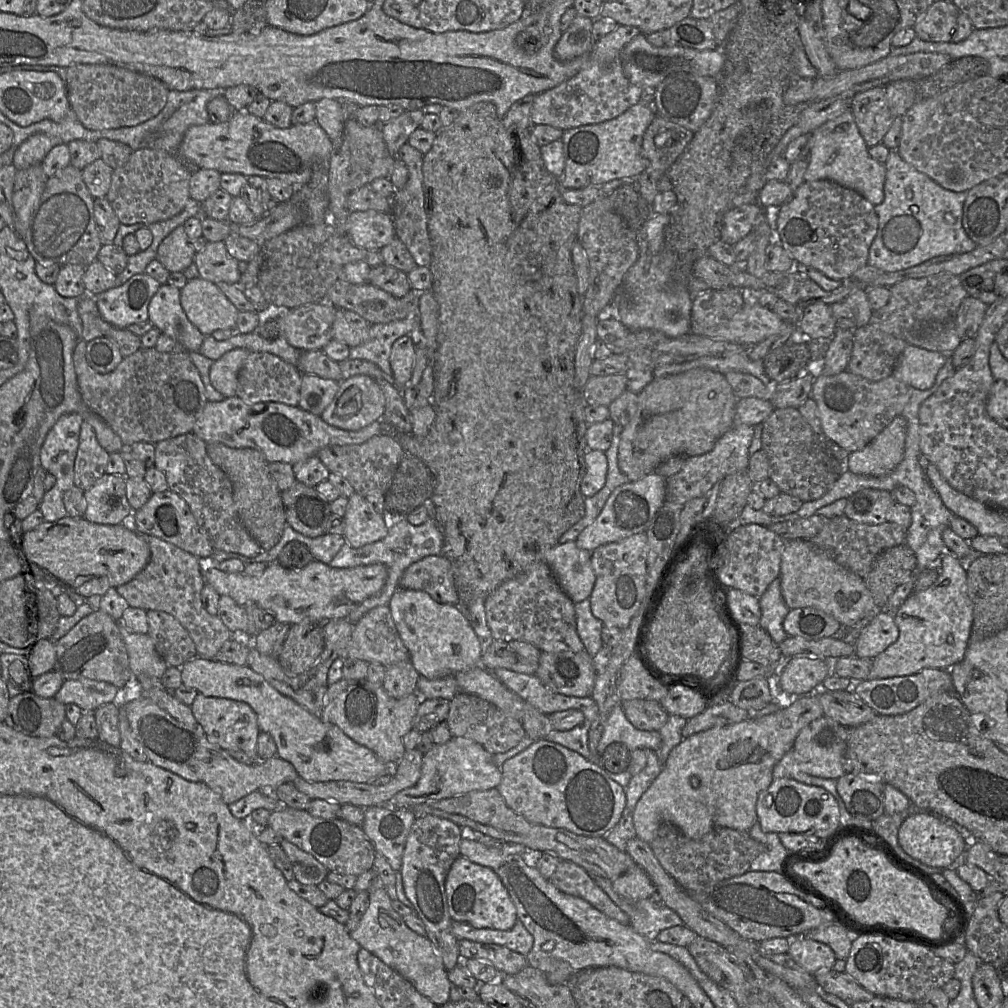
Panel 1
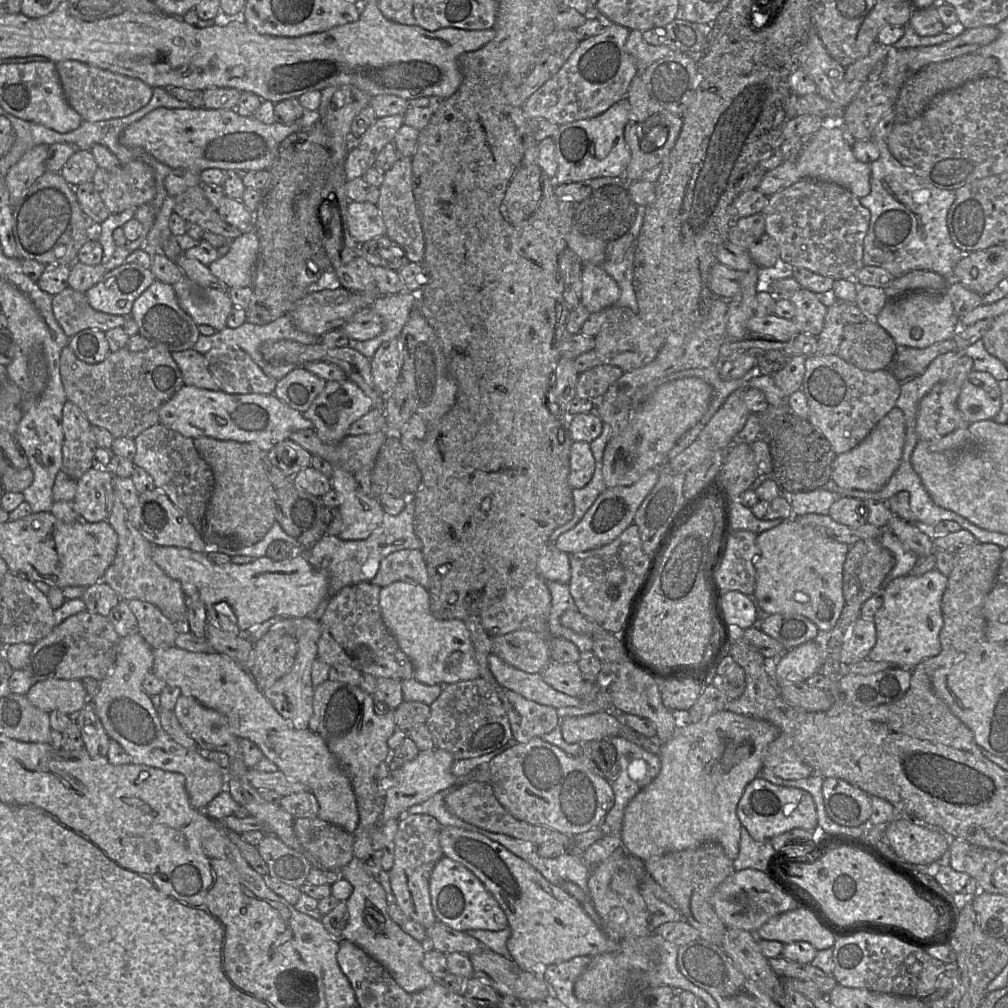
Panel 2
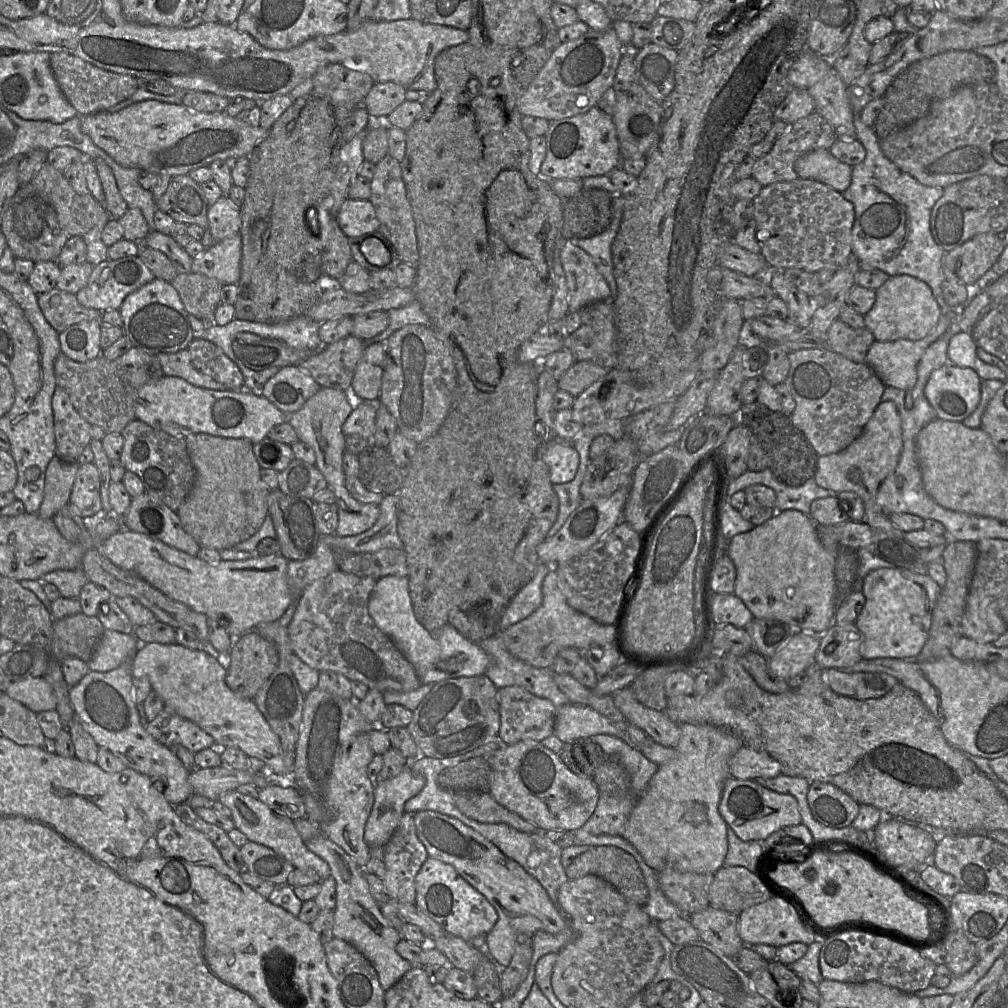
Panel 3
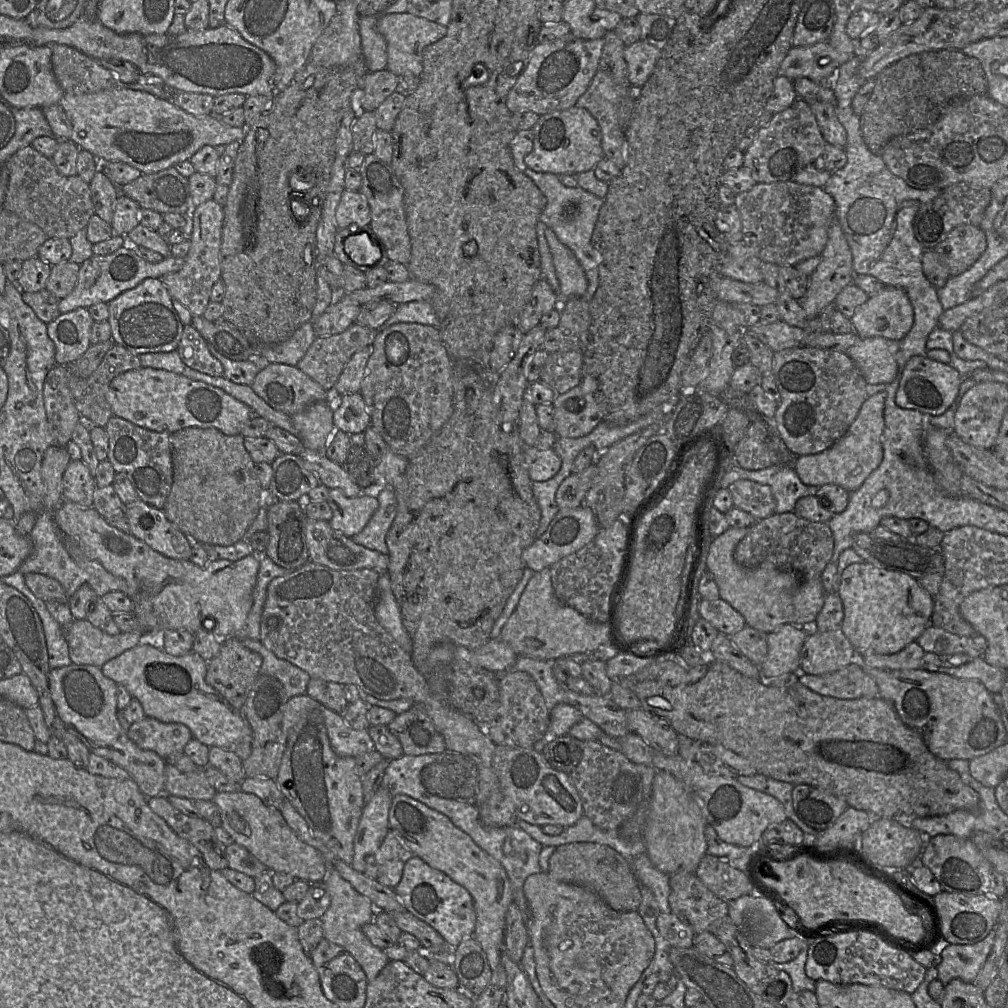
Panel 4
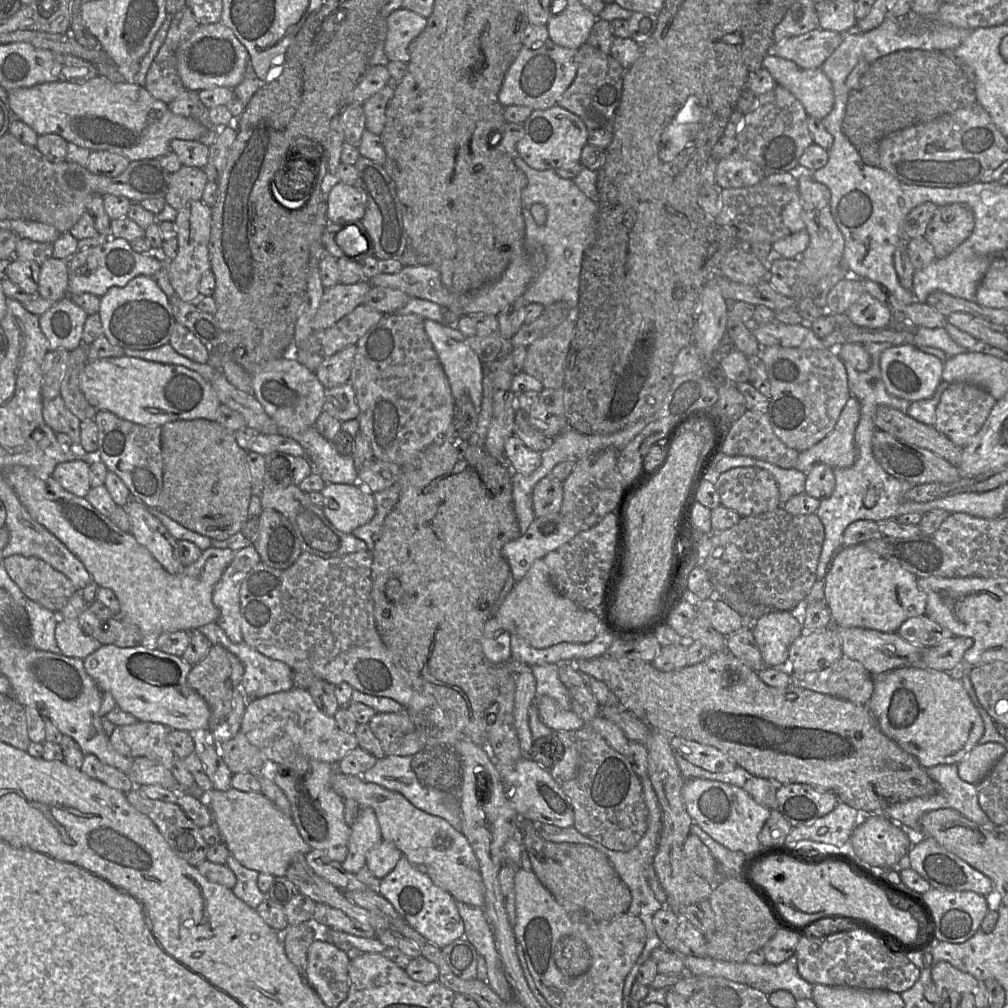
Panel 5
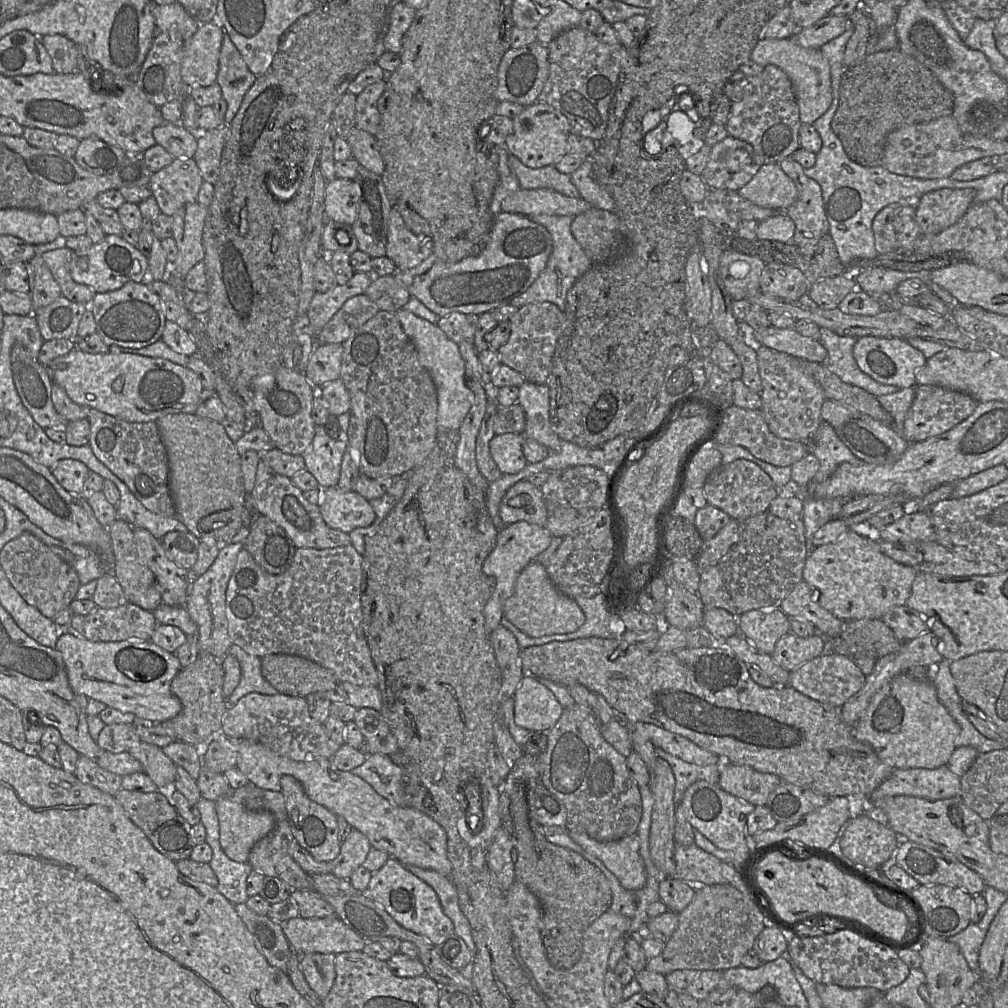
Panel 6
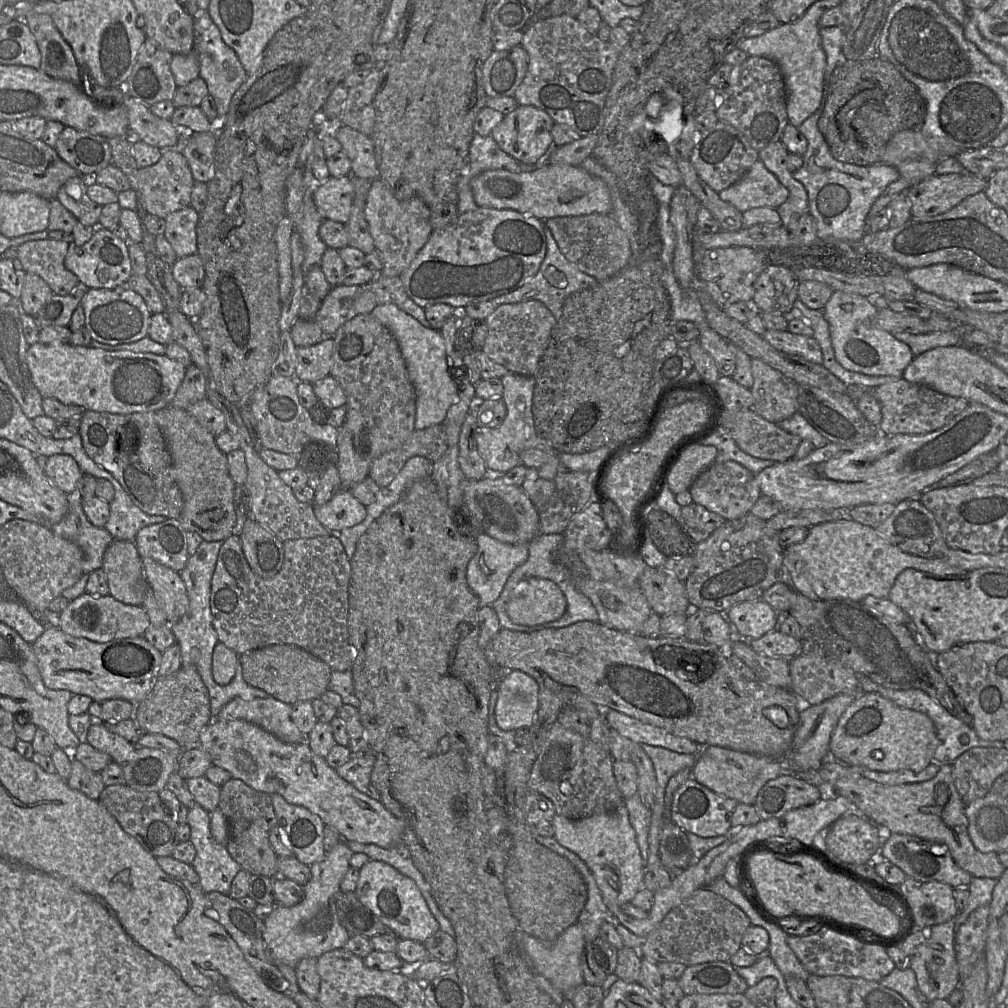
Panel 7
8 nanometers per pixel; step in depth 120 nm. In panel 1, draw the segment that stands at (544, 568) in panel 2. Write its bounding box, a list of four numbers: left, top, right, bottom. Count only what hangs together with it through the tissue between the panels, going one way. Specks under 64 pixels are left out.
[543,541,596,603]

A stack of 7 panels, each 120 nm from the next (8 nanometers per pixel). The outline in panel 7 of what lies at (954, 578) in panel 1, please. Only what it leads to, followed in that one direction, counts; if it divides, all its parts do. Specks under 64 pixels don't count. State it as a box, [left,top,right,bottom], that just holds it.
[783,519,966,602]

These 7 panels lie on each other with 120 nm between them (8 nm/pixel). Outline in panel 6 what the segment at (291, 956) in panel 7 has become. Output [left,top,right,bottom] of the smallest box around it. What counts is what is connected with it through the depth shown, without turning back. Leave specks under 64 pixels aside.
[281,828,371,955]

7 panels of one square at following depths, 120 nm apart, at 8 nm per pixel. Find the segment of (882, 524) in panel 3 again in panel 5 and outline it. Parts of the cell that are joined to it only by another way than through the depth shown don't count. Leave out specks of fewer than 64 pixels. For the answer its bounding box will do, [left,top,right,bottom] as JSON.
[795,397,860,474]

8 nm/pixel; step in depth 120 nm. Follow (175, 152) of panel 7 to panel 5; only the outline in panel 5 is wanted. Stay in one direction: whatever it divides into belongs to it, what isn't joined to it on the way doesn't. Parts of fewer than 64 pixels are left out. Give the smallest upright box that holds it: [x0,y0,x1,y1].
[165,165,207,211]

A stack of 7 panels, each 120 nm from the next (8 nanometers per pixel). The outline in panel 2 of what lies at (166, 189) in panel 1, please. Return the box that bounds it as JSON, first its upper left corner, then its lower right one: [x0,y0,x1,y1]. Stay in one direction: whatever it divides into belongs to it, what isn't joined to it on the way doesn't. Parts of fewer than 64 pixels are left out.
[93,160,157,214]

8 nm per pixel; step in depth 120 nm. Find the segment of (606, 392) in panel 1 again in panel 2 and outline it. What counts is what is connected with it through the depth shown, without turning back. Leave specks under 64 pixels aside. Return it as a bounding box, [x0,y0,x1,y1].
[576,364,624,400]

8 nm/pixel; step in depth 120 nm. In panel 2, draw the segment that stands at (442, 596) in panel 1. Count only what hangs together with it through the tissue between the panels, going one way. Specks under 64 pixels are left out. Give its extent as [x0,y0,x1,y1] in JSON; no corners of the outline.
[371,549,429,589]

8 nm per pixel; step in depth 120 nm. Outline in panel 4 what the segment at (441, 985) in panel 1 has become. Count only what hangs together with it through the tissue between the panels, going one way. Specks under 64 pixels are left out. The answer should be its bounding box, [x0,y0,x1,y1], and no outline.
[279,799,391,981]

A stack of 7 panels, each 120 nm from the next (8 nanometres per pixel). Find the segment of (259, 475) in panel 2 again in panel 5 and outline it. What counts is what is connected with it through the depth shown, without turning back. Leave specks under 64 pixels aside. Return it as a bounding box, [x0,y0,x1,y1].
[157,419,252,540]

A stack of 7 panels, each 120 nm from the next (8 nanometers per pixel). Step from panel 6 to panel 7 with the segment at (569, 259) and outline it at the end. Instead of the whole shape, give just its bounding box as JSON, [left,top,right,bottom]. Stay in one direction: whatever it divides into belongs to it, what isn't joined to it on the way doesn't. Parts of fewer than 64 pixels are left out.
[488,223,599,320]

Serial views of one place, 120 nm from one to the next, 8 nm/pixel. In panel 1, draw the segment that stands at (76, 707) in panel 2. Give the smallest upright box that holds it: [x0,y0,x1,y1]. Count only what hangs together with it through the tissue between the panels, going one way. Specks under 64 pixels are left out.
[54,680,127,712]

